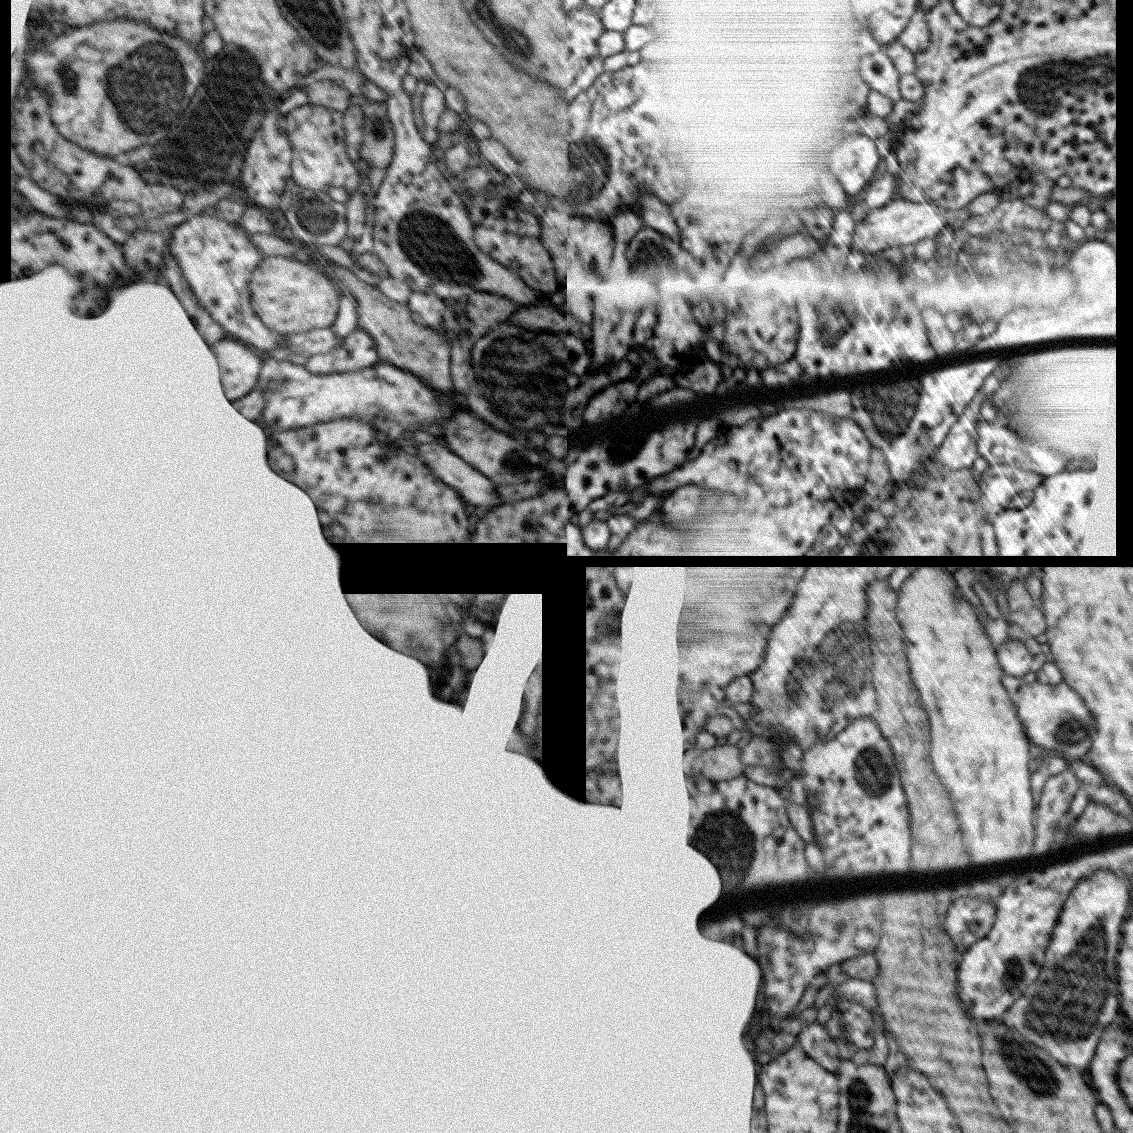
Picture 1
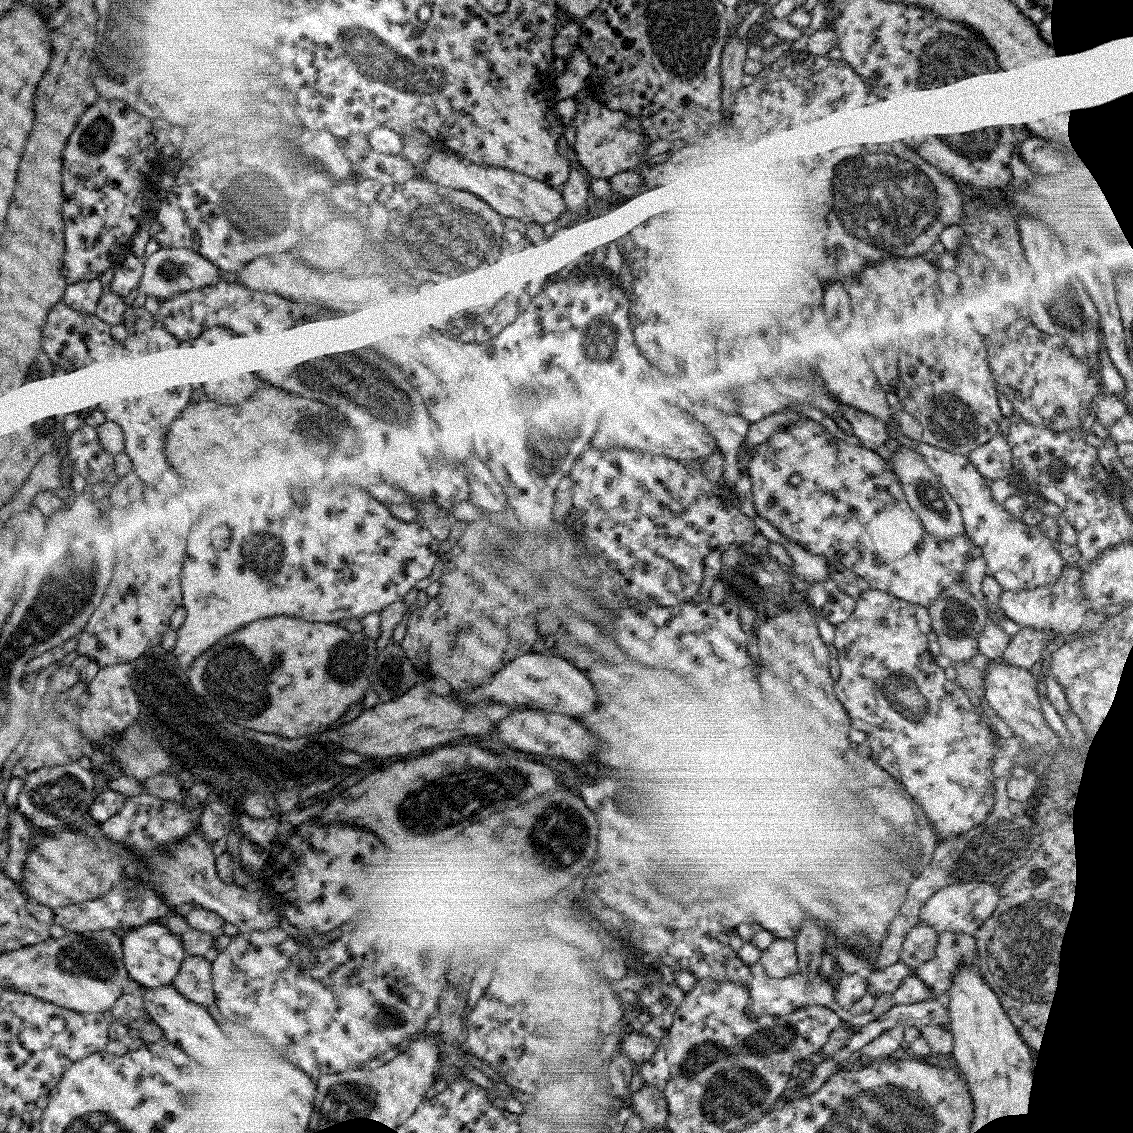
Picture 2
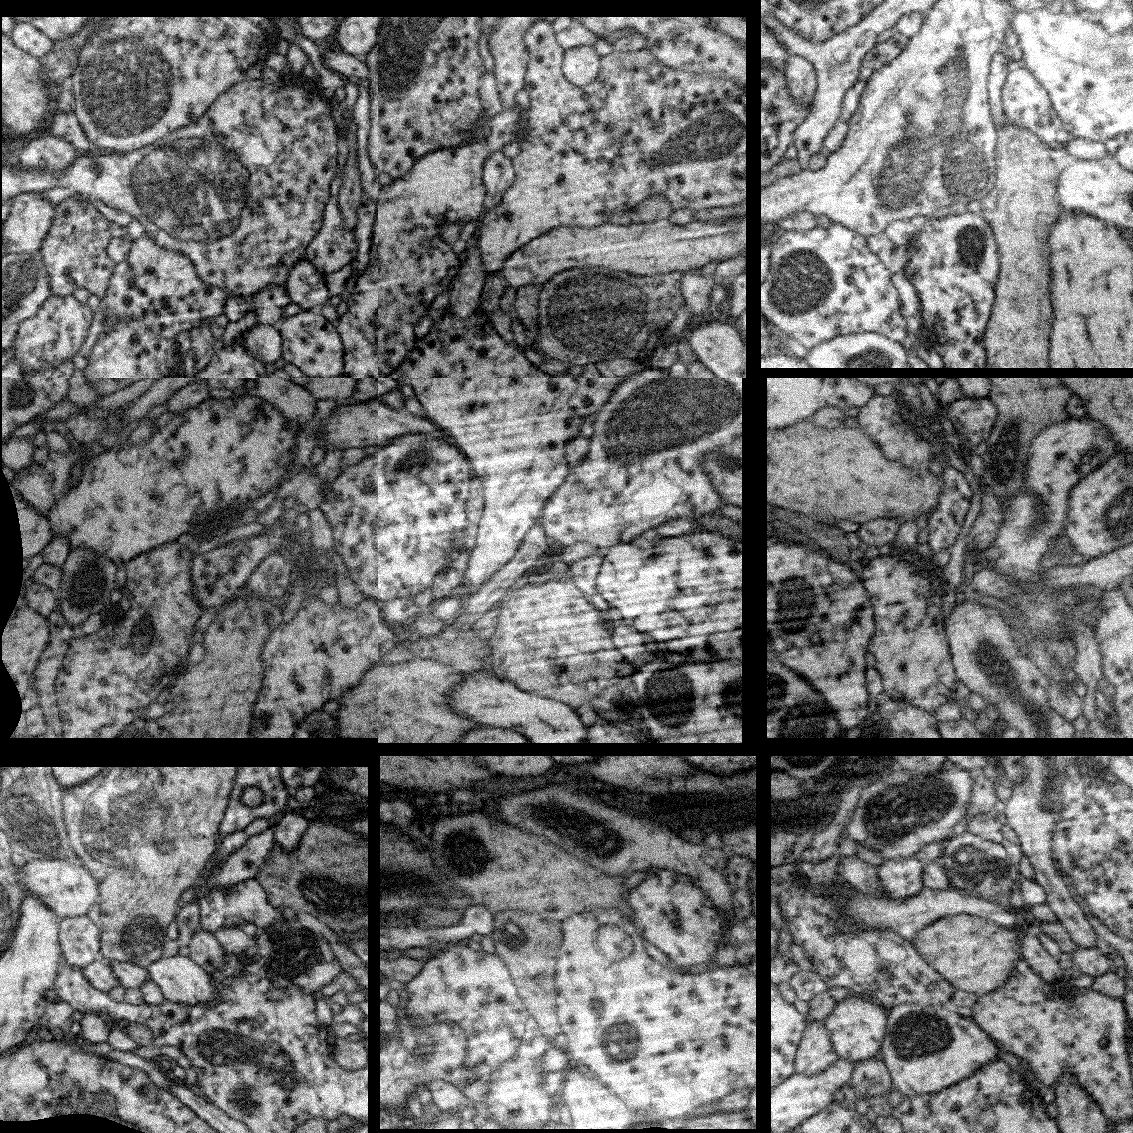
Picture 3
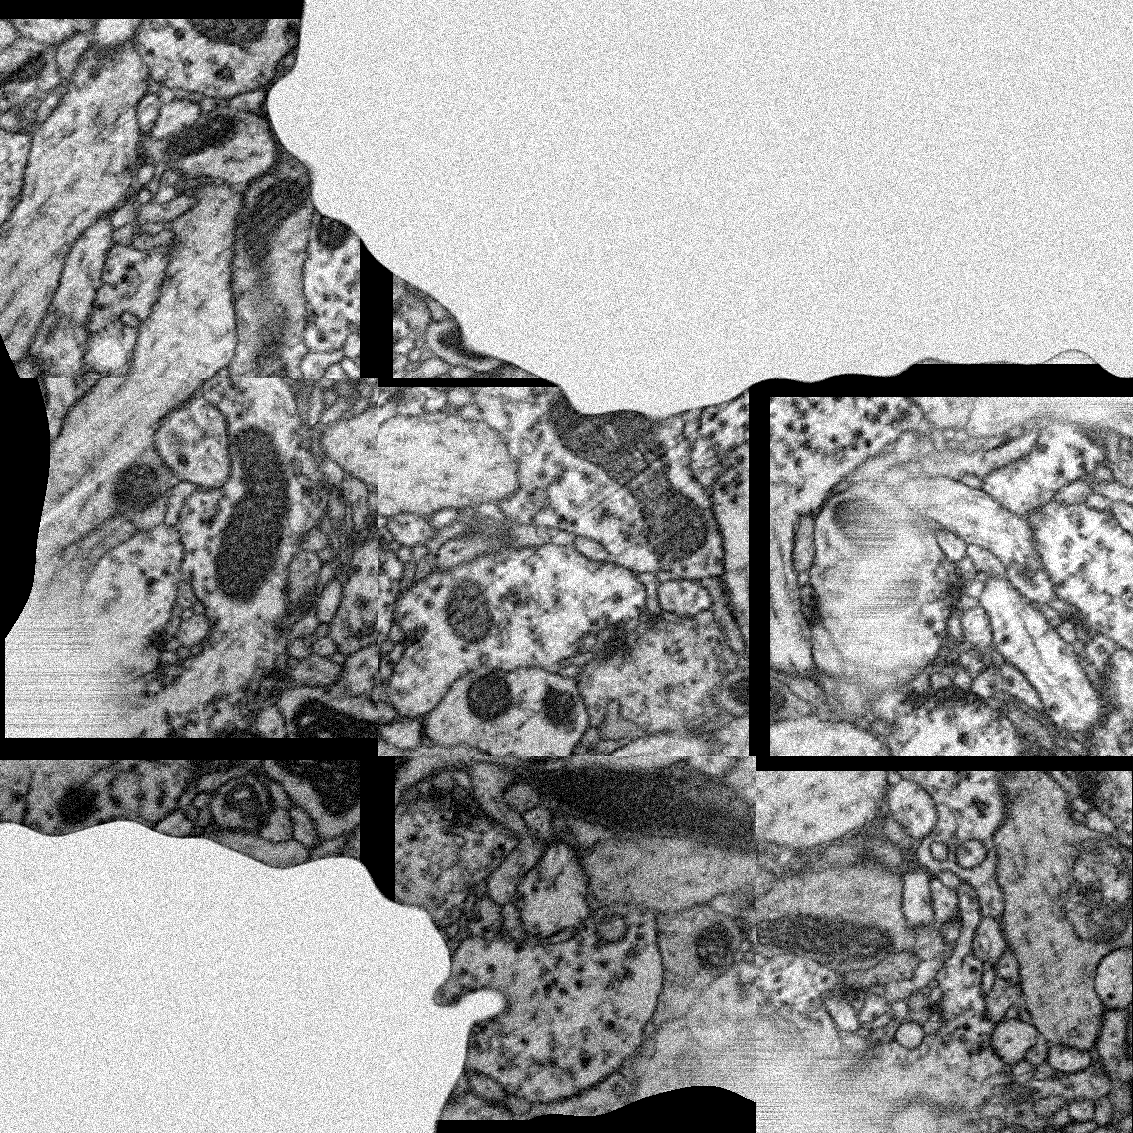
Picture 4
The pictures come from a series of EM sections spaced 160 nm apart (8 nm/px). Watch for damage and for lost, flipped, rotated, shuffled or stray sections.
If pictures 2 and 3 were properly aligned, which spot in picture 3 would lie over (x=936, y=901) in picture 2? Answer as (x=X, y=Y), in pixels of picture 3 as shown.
(x=67, y=878)

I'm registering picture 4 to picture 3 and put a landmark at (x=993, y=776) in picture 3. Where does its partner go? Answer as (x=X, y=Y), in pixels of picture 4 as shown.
(x=264, y=698)

